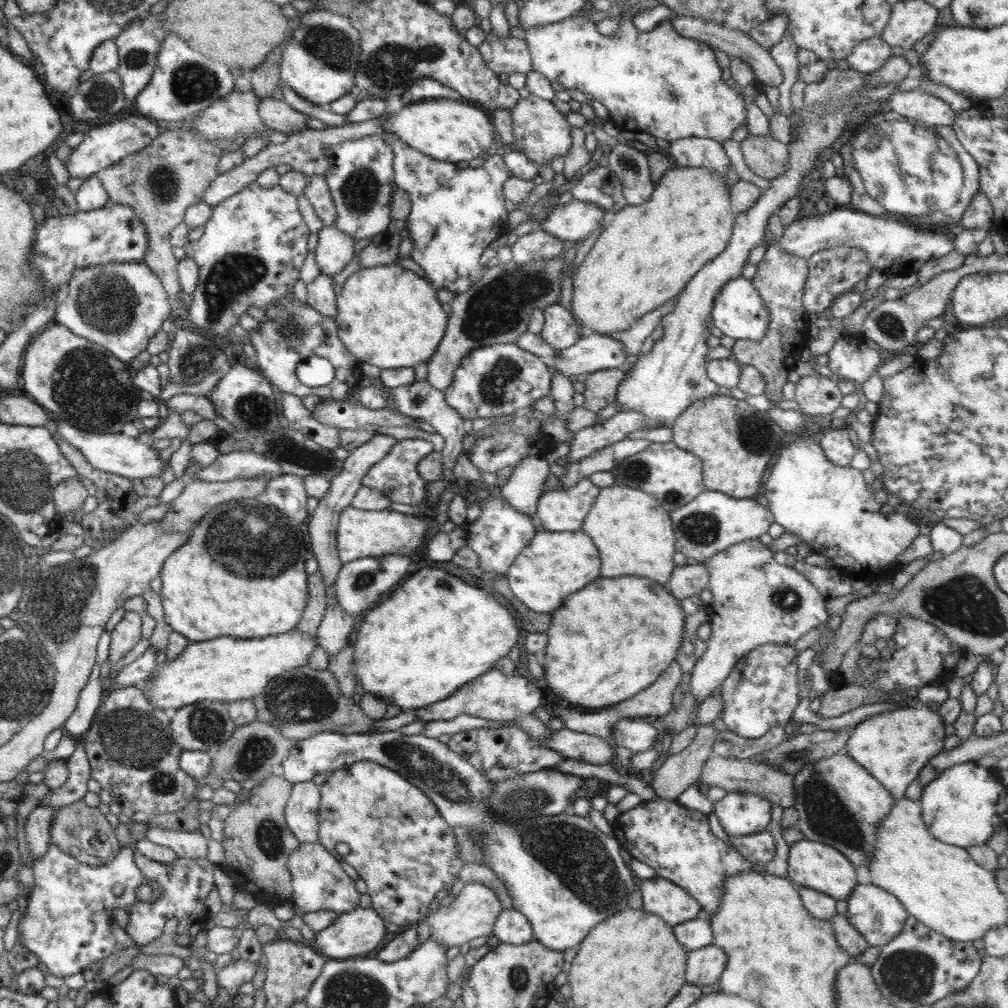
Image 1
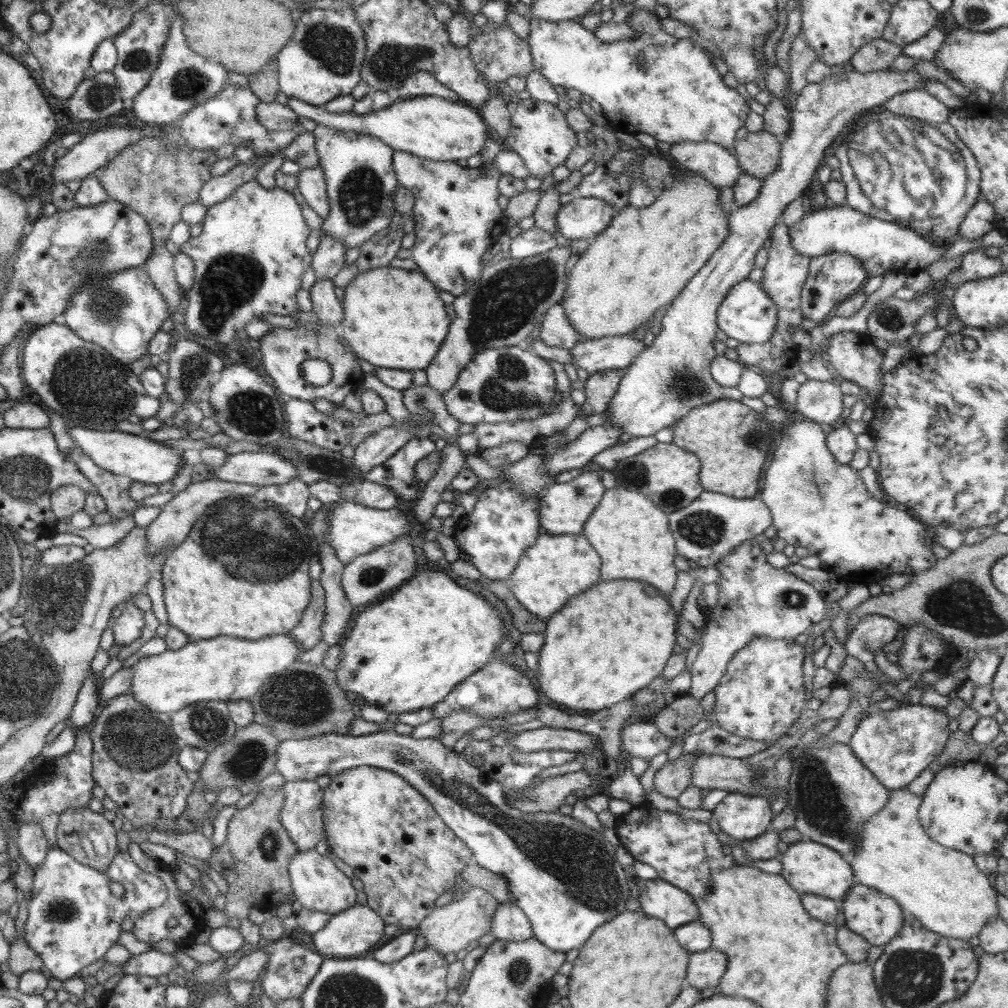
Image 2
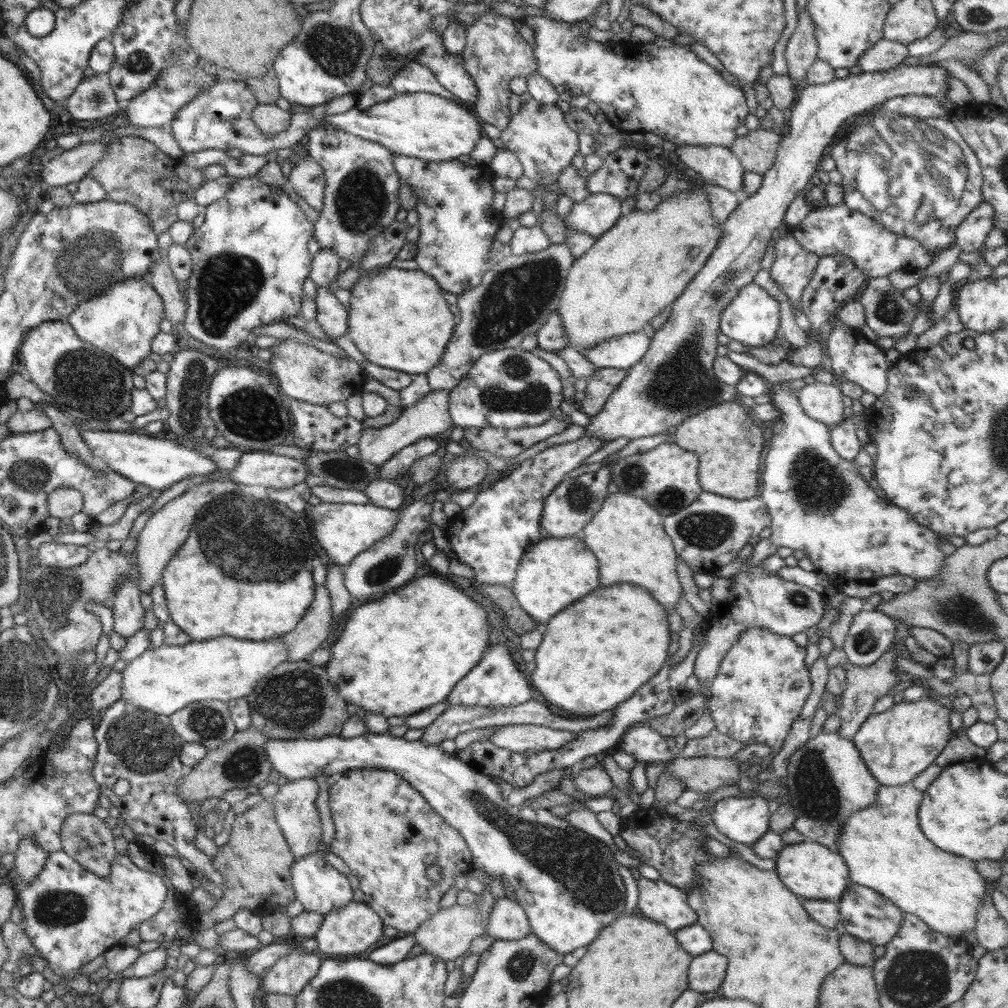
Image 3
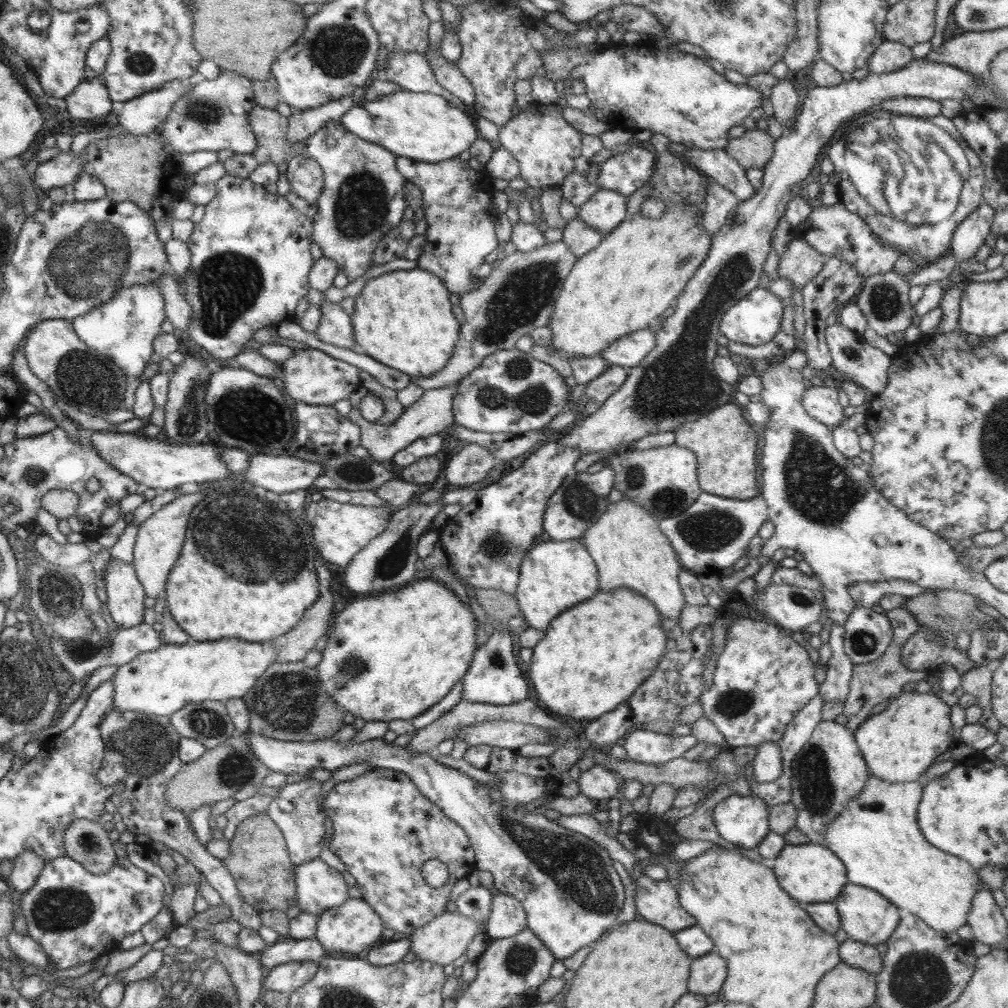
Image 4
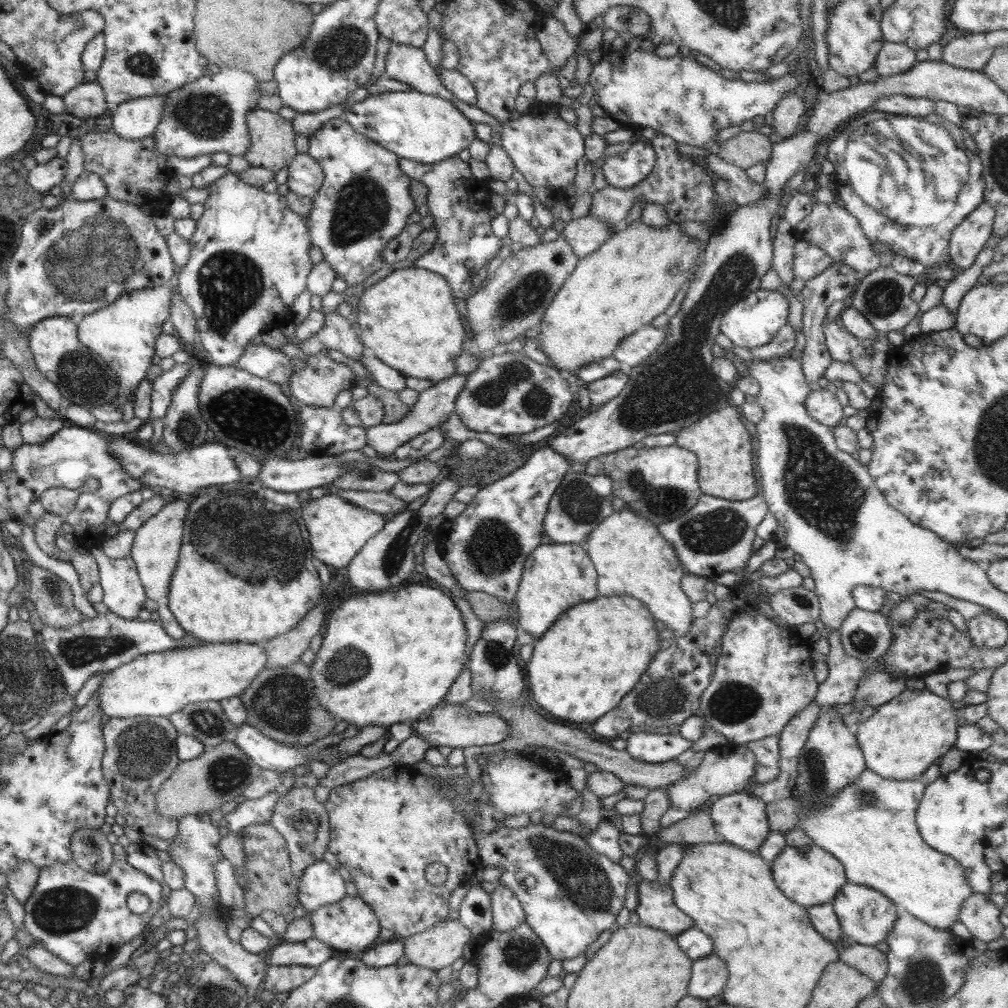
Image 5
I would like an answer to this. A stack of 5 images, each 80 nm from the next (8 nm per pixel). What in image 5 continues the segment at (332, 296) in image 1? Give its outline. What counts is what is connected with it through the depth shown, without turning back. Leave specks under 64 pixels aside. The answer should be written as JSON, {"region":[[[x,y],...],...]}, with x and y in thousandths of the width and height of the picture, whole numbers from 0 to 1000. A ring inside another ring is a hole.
{"region":[[[333,309],[322,312],[321,323],[313,331],[313,335],[323,343],[355,358],[364,349],[344,314],[339,314]]]}

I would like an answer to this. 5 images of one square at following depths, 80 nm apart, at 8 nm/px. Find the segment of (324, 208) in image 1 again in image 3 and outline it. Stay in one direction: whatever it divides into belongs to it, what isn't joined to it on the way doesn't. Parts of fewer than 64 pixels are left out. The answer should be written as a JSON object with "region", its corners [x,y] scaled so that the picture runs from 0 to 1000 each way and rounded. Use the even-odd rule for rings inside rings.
{"region":[[[306,155],[290,156],[294,164],[287,174],[287,185],[312,207],[320,207],[322,175],[320,167]]]}

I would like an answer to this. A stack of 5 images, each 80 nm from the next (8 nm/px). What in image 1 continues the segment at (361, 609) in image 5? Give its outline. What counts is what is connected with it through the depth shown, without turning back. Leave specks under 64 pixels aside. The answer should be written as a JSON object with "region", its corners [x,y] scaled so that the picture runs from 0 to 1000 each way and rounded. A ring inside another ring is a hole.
{"region":[[[423,563],[410,568],[388,586],[387,593],[364,607],[353,636],[347,637],[351,642],[351,673],[363,688],[377,691],[384,699],[391,698],[399,704],[419,702],[442,694],[459,679],[485,667],[509,641],[514,641],[514,630],[512,616],[488,589],[440,564]]]}

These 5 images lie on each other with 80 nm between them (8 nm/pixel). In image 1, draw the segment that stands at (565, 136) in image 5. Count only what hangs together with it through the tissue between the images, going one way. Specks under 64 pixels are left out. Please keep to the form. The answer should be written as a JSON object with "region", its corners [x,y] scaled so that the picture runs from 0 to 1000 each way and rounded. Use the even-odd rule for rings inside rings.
{"region":[[[526,92],[522,97],[516,96],[506,110],[509,119],[510,150],[521,153],[534,167],[548,161],[550,156],[563,153],[567,143],[567,127],[561,119],[561,114],[549,104],[548,100]]]}

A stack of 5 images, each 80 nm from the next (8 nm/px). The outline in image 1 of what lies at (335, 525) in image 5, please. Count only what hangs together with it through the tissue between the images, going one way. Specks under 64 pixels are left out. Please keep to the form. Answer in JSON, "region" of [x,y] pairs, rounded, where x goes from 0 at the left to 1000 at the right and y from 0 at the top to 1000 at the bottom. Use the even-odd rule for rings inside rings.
{"region":[[[346,501],[336,512],[333,526],[334,547],[340,559],[365,552],[396,550],[396,548],[410,551],[412,546],[420,541],[428,521],[430,521],[428,512],[405,511],[388,505],[363,507]]]}

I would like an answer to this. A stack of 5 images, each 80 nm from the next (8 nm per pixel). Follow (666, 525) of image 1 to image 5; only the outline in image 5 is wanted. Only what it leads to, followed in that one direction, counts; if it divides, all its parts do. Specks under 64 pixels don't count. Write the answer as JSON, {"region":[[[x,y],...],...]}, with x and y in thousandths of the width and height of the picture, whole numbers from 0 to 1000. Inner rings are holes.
{"region":[[[623,503],[608,508],[576,541],[592,565],[595,591],[625,591],[635,595],[650,615],[656,615],[670,632],[679,631],[687,621],[687,598],[675,581],[681,567],[666,541],[642,514]]]}

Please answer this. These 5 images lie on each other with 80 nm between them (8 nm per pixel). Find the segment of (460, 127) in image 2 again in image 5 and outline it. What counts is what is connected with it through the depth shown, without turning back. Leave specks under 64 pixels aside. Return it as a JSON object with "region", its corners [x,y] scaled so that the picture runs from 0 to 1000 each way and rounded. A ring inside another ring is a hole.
{"region":[[[415,90],[379,91],[365,93],[360,100],[346,101],[343,104],[343,121],[351,130],[361,134],[363,138],[373,140],[376,145],[384,147],[396,156],[405,157],[421,163],[431,163],[444,156],[454,154],[457,149],[473,138],[470,123],[441,97],[421,93]]]}

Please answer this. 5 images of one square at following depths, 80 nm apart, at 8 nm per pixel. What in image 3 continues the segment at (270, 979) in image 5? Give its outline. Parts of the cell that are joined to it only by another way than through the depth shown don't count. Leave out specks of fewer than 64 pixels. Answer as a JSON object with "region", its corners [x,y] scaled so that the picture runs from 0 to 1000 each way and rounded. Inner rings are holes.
{"region":[[[288,944],[260,967],[259,980],[265,986],[295,988],[315,965],[318,947]]]}

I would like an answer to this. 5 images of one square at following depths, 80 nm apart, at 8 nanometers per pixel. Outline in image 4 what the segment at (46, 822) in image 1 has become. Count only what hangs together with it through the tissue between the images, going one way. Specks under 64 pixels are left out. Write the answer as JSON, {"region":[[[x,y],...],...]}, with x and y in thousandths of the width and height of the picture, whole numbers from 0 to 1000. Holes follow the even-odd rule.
{"region":[[[27,843],[21,845],[12,855],[13,862],[7,876],[16,890],[25,888],[43,864],[45,853],[34,844]]]}

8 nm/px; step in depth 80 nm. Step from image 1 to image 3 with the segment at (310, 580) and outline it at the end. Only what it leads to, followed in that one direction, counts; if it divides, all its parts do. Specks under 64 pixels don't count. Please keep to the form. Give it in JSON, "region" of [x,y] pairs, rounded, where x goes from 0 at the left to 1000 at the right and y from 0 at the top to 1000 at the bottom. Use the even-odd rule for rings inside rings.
{"region":[[[321,580],[313,581],[312,595],[298,617],[284,629],[278,631],[286,644],[288,656],[306,655],[310,647],[325,633],[328,621],[329,594]]]}

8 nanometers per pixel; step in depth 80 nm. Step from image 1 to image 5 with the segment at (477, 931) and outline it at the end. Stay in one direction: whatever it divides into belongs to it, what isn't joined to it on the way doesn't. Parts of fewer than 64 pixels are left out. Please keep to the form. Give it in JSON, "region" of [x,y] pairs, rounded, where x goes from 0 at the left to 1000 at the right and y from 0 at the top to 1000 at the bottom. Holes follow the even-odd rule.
{"region":[[[442,910],[429,921],[396,934],[401,938],[401,947],[407,955],[434,964],[457,950],[468,932],[467,923],[456,912]]]}

